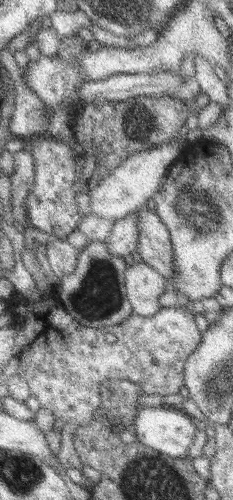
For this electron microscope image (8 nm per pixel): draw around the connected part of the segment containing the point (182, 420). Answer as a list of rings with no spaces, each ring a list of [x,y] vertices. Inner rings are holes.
[[[139,407],[133,420],[134,437],[141,445],[173,459],[187,456],[187,449],[194,440],[196,430],[192,418],[180,408],[174,407]]]

